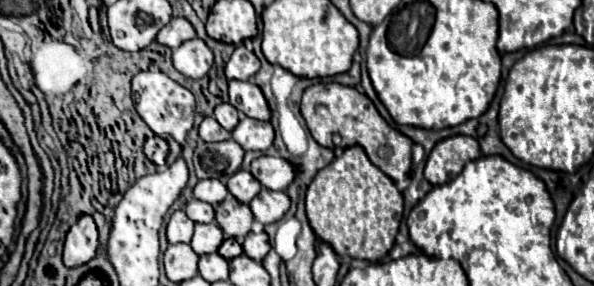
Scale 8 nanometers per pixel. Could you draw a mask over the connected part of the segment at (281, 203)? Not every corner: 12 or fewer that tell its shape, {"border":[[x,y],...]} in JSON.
{"border":[[262,188],[250,202],[254,218],[272,224],[290,208],[286,192]]}

